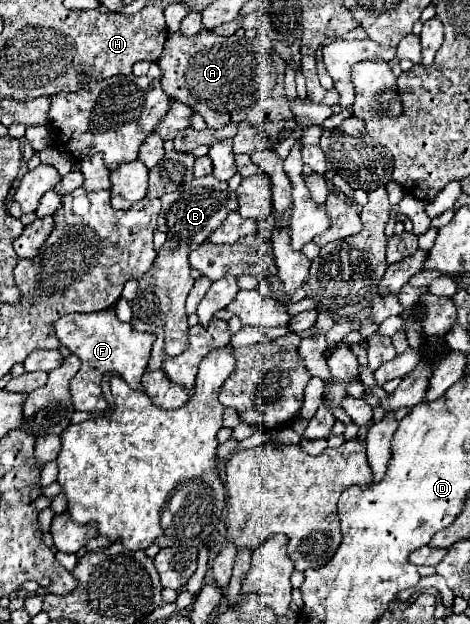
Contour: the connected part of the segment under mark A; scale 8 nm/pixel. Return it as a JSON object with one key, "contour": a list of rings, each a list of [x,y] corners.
{"contour":[[[206,29],[186,37],[176,31],[168,33],[158,65],[162,69],[162,89],[170,97],[198,111],[212,129],[224,127],[230,121],[248,121],[262,137],[278,143],[290,137],[296,127],[294,113],[282,91],[286,65],[274,53],[270,43],[262,49],[256,39],[248,37],[222,37]]]}

